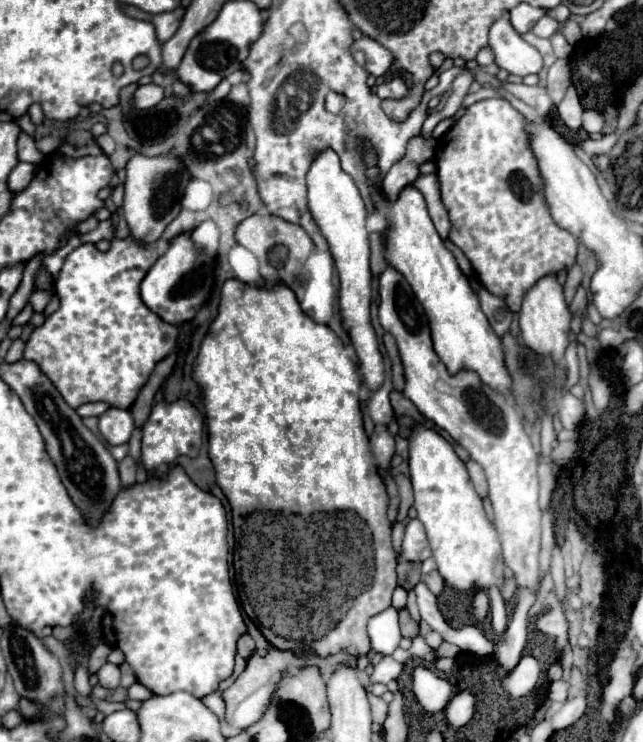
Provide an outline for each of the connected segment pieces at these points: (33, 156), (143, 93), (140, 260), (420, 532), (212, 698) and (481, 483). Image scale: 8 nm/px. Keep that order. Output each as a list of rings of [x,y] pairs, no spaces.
[[[20,134],[18,138],[18,158],[19,161],[32,163],[35,165],[40,164],[44,159],[44,154],[38,152],[34,140],[28,136],[28,134]]]
[[[146,84],[146,86],[138,86],[138,90],[134,92],[130,104],[132,104],[132,108],[148,110],[148,108],[156,106],[164,96],[166,96],[164,88],[156,86],[156,84]]]
[[[114,238],[108,252],[100,252],[94,244],[82,244],[64,260],[56,280],[60,308],[50,314],[40,328],[34,328],[30,340],[26,342],[24,358],[34,360],[42,368],[68,406],[78,408],[80,404],[102,400],[114,408],[128,410],[154,366],[176,346],[178,328],[160,320],[140,300],[140,282],[156,260],[156,244],[144,246],[132,238]]]
[[[412,518],[406,524],[404,542],[402,542],[402,558],[410,562],[420,562],[426,558],[426,554],[428,554],[428,540],[426,540],[424,526],[420,524],[418,518]]]
[[[214,692],[214,694],[210,694],[210,696],[206,696],[204,698],[204,704],[220,718],[220,722],[224,724],[224,700],[222,700],[222,696],[218,694],[218,692]]]
[[[468,460],[466,462],[466,468],[470,472],[470,478],[472,478],[472,484],[476,488],[476,492],[486,498],[488,496],[488,486],[486,486],[486,476],[484,476],[484,470],[480,468],[480,464],[476,464],[474,460]]]

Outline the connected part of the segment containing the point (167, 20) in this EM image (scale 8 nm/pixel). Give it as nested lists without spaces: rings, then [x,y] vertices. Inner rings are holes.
[[[178,6],[176,10],[172,10],[172,12],[162,12],[162,14],[158,14],[158,16],[154,18],[154,26],[156,26],[156,34],[158,34],[158,40],[160,40],[160,42],[166,42],[166,40],[178,30],[184,12],[186,12],[186,10],[184,10],[182,6]]]

